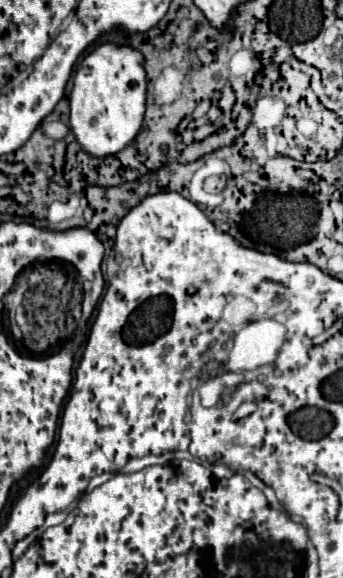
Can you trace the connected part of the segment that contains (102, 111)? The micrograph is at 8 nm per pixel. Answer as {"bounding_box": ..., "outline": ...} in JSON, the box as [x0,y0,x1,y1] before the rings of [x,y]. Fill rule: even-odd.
{"bounding_box":[70,44,146,158],"outline":[[[102,44],[88,54],[74,74],[70,92],[70,130],[90,156],[104,158],[124,150],[140,132],[146,106],[142,54],[132,46]]]}

